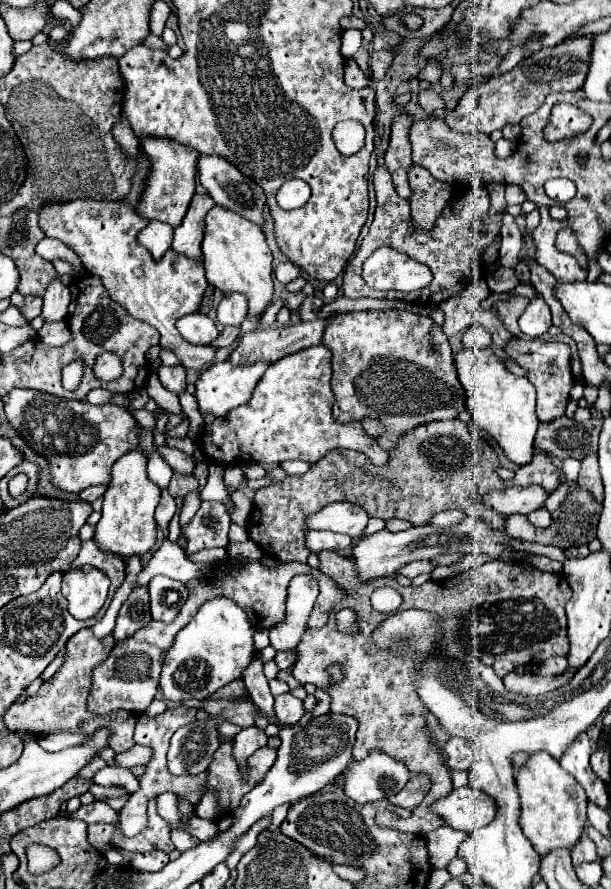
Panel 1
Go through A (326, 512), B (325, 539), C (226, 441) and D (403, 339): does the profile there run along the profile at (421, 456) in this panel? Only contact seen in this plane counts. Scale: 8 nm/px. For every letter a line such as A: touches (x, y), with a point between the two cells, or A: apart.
A: touches (332, 502)
B: touches (304, 542)
C: touches (358, 452)
D: touches (416, 426)

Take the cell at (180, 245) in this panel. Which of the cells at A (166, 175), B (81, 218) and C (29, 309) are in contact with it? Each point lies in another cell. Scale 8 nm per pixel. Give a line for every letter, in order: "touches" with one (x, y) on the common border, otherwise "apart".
A: touches (185, 213)
B: touches (185, 254)
C: apart

